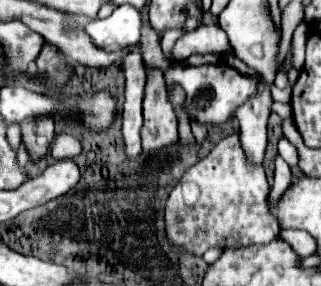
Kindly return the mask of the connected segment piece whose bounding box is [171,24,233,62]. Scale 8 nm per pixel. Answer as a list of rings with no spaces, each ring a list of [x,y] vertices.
[[[201,24],[195,32],[183,34],[175,42],[171,56],[175,62],[181,62],[187,60],[191,54],[207,54],[207,52],[215,52],[215,54],[233,52],[219,24]]]

